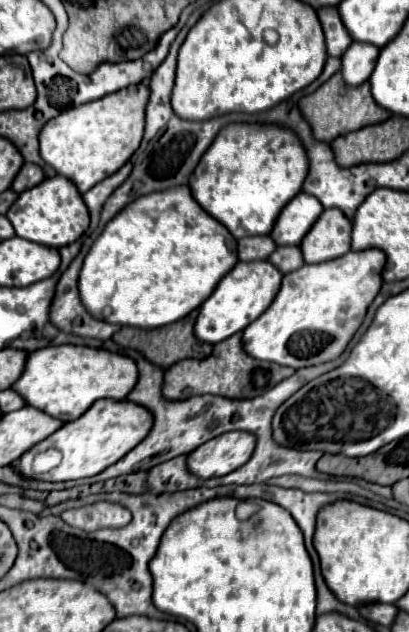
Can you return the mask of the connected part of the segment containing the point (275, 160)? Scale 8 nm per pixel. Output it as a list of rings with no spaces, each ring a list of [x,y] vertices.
[[[228,124],[218,132],[218,138],[210,144],[206,154],[200,158],[196,166],[190,188],[198,204],[222,222],[234,238],[268,234],[280,214],[280,210],[302,190],[302,182],[308,174],[308,156],[298,136],[292,134],[290,128],[278,124]]]

